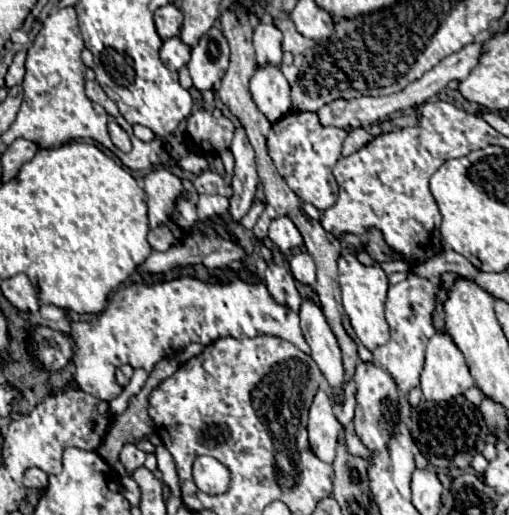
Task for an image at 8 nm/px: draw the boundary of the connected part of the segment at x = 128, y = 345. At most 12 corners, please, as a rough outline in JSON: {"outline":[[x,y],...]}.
{"outline":[[127,281],[74,322],[76,388],[122,394],[190,342],[284,338],[298,314],[264,282]]}

